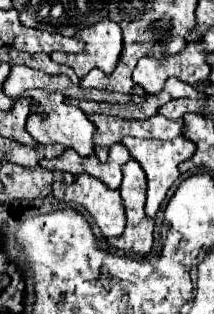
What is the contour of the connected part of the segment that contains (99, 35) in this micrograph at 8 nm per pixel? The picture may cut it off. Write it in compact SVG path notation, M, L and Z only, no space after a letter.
M102 19L96 25L82 29L78 37L86 43L84 51L66 55L64 63L70 65L78 77L84 77L90 69L112 73L122 51L122 33L118 23Z

